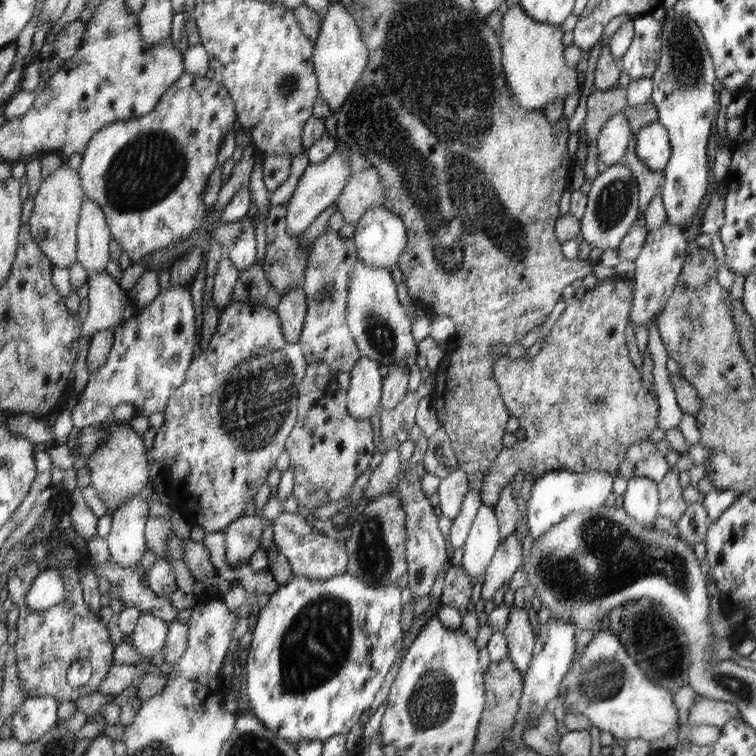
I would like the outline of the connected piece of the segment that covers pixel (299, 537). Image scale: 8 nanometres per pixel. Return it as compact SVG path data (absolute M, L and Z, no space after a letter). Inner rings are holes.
M284 510L270 525L274 530L272 545L278 548L280 554L286 556L294 576L324 580L346 573L346 565L348 565L346 548L340 546L336 539L325 536L317 530L306 518L298 513Z

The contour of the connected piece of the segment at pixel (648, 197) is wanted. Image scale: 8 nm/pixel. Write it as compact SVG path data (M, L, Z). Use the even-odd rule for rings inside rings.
M634 133L631 134L630 145L628 145L628 153L626 153L626 161L624 165L632 171L632 175L637 183L639 190L639 213L642 219L648 204L656 195L656 190L663 187L663 174L648 169L642 159L636 155L636 143L634 143Z

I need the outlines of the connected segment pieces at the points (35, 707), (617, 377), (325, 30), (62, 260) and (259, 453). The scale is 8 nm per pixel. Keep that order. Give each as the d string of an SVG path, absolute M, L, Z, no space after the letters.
M28 697L21 705L11 718L13 737L21 743L34 742L55 727L59 703L54 698Z
M617 274L610 280L608 277L598 279L596 286L587 290L581 300L575 297L571 300L536 356L531 359L500 357L494 363L494 378L502 382L502 398L506 398L510 414L518 418L524 438L519 439L515 446L505 448L490 465L482 481L481 499L484 505L493 507L502 488L513 482L520 472L537 479L550 471L606 471L616 478L620 474L620 464L626 459L626 450L638 441L650 439L650 434L658 426L660 404L657 395L642 382L638 368L630 362L626 346L626 326L628 314L631 314L634 285L630 278Z
M340 2L330 3L328 11L322 14L320 33L314 41L313 64L317 74L320 96L332 111L337 111L350 96L356 83L360 81L366 65L370 59L370 52L362 40L361 32L356 20Z
M63 163L50 176L46 176L34 197L34 210L28 222L38 247L57 268L71 267L76 262L76 222L80 221L85 192L84 188L80 188L78 176L70 166Z
M231 302L221 310L216 331L206 348L194 355L184 383L170 396L170 402L163 410L164 423L158 429L154 443L145 451L150 461L160 462L170 470L184 470L184 490L180 500L196 500L196 512L182 512L188 523L201 526L206 533L218 532L244 515L246 502L252 502L264 485L266 474L284 452L284 440L297 423L300 409L298 385L304 380L308 366L300 343L290 343L286 339L275 310L249 302Z

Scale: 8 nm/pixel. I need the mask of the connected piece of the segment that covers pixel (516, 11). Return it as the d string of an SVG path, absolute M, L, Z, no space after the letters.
M518 2L504 12L499 42L502 48L501 64L504 67L505 81L514 98L530 111L545 109L550 98L560 94L564 99L570 93L574 93L576 88L580 88L578 72L576 67L568 66L560 38L561 27L530 18Z

